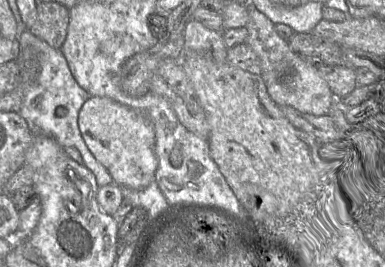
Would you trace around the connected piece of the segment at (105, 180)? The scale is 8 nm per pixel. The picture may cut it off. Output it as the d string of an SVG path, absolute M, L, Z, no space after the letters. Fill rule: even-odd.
M29 30L24 31L19 37L21 58L37 59L39 73L35 81L25 90L22 107L18 112L27 122L29 131L34 137L44 135L54 138L61 147L75 147L82 156L83 164L95 175L99 187L113 182L108 170L99 163L87 147L78 125L78 116L83 104L90 98L90 95L77 83L73 77L67 61L60 49L51 47L44 40L33 35ZM57 107L66 109L63 117L57 117Z

